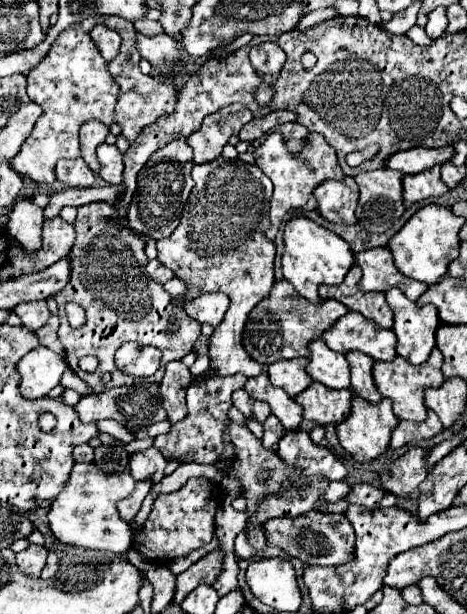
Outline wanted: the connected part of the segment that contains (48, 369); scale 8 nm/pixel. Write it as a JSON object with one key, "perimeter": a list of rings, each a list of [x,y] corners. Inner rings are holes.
{"perimeter":[[[38,345],[30,353],[26,353],[16,365],[20,375],[20,395],[24,399],[44,397],[60,383],[60,377],[66,367],[68,365],[62,355],[50,351],[44,345]]]}

